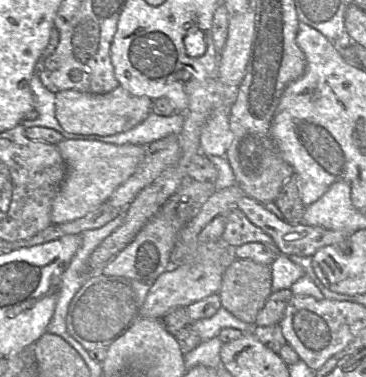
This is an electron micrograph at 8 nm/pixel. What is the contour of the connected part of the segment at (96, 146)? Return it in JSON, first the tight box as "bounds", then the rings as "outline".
{"bounds":[52,139,146,224],"outline":[[[65,139],[56,145],[66,164],[66,177],[52,201],[52,224],[75,221],[106,203],[112,193],[135,172],[146,151],[146,146],[115,145],[87,139]]]}

